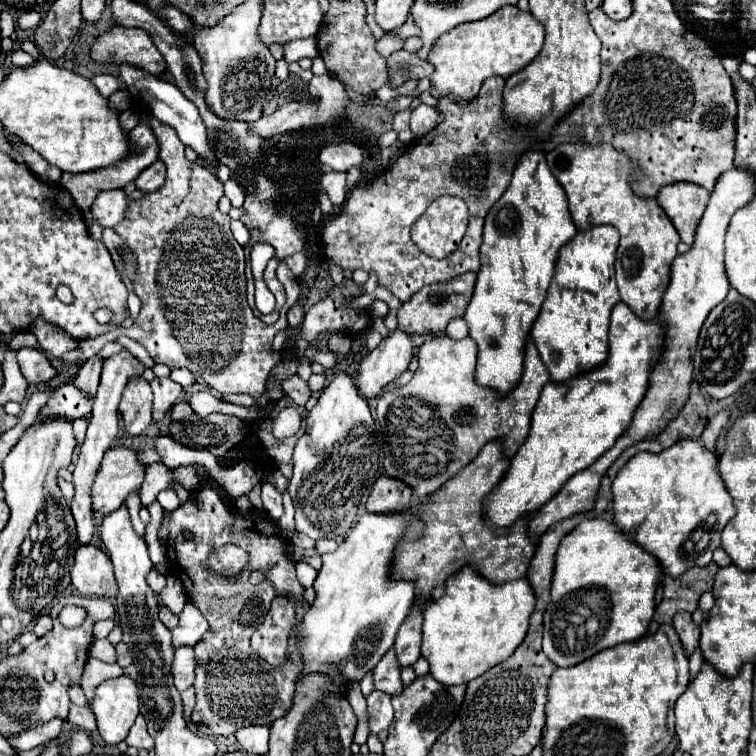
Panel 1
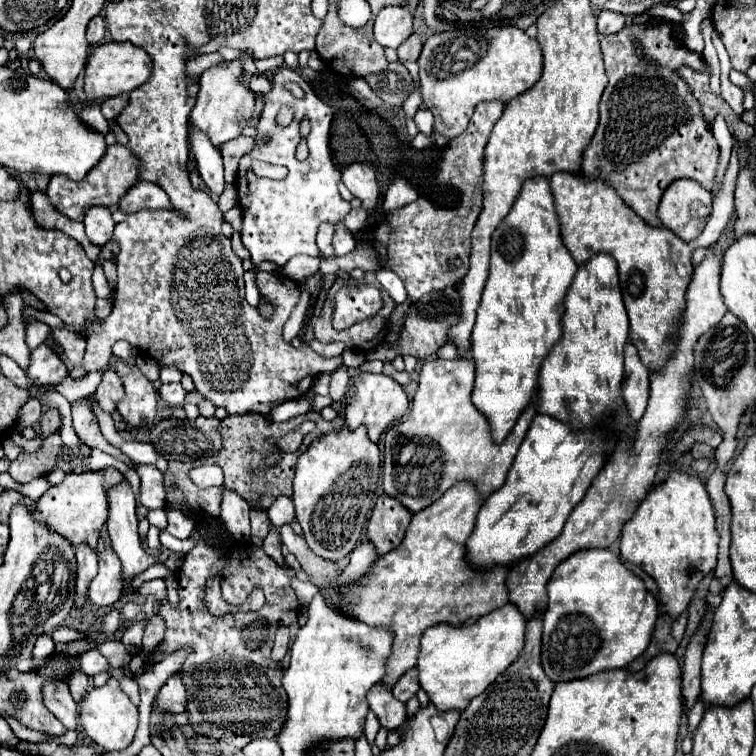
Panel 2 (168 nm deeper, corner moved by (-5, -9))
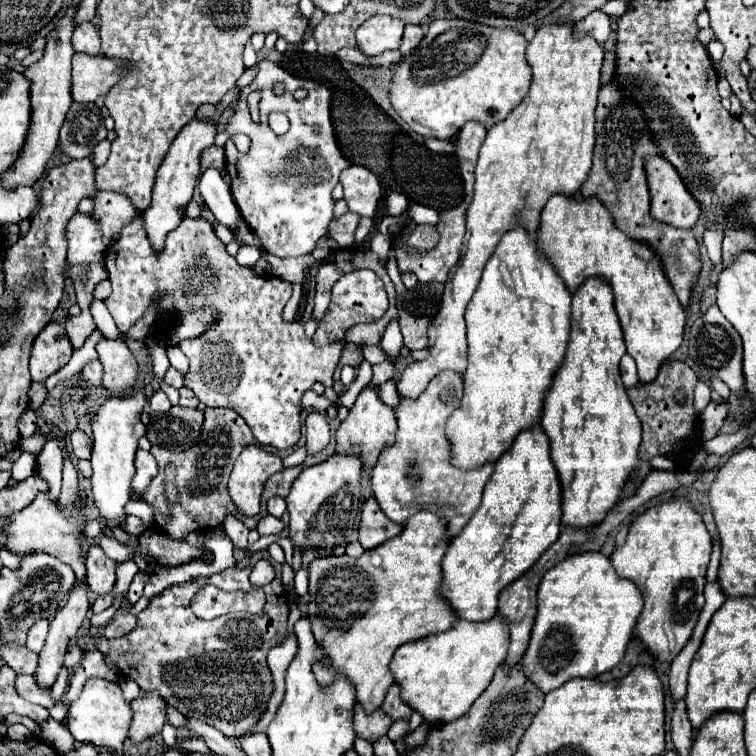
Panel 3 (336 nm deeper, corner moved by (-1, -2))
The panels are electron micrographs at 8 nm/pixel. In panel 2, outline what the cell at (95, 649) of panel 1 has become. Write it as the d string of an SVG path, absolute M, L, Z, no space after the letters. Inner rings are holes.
M93 648L93 650L89 650L89 652L85 652L85 654L81 656L81 670L83 670L87 676L95 676L97 672L107 670L107 668L109 668L107 658L105 658L97 648Z

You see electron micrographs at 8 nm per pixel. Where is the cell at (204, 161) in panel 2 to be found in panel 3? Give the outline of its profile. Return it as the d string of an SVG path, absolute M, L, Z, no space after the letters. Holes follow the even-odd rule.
M208 168L199 179L199 191L205 199L205 207L211 209L215 219L229 229L235 229L239 215L239 209L235 207L233 195L229 191L229 185L223 181L221 172L215 168Z

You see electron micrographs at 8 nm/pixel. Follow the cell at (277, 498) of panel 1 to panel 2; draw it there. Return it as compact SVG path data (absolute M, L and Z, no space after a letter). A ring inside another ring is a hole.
M469 482L455 484L435 504L413 514L405 538L395 550L377 558L375 566L359 582L345 586L335 586L341 570L333 562L319 558L307 546L305 538L297 536L289 524L279 528L283 544L291 554L295 554L309 580L319 588L323 598L327 598L331 608L347 612L351 618L355 616L367 626L391 630L393 646L383 676L383 686L387 686L387 690L391 690L395 682L415 666L419 640L427 628L443 622L461 626L469 618L479 618L507 604L505 576L509 570L497 566L479 572L465 560L465 542L473 532L479 508L481 502L477 490Z

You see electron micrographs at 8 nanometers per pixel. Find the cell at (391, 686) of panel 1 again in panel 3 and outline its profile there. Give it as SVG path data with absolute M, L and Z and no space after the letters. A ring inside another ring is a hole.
M355 703L355 733L357 733L357 737L363 737L373 743L379 737L387 735L391 725L393 725L393 721L385 711L377 709L373 713L367 713L361 703Z

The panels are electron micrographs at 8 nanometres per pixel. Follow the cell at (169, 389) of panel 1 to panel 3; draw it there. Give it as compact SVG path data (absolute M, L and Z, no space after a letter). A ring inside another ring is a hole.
M169 367L165 373L165 383L175 387L175 389L181 389L183 387L183 375L175 367Z

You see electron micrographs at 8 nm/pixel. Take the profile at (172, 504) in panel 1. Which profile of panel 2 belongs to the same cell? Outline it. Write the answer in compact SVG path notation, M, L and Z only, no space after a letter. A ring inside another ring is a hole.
M167 510L167 518L169 518L169 526L167 526L167 532L179 540L185 540L191 536L191 532L195 530L195 522L185 516L183 512L179 510Z

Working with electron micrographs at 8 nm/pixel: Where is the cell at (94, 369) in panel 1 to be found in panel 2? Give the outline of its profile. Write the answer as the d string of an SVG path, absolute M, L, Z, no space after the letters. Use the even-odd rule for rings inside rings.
M83 398L73 404L73 430L79 436L81 444L85 444L89 448L99 448L99 450L111 454L113 446L109 446L109 442L99 432L95 414L91 412L89 398Z

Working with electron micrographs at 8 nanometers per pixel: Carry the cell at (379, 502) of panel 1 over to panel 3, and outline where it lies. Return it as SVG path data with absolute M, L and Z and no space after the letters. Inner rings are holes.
M369 497L363 505L361 523L359 523L359 543L363 549L373 549L385 543L387 539L399 535L403 531L403 525L387 519L387 515L381 511L375 497Z

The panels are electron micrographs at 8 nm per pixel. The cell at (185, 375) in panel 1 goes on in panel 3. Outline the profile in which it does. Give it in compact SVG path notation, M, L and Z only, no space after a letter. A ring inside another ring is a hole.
M167 347L167 357L169 357L171 365L173 365L177 371L181 371L181 375L187 373L189 361L187 361L187 357L179 351L179 347Z

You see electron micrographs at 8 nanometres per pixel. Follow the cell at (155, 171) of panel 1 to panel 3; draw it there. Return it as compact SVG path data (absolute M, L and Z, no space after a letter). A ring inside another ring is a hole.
M101 191L93 195L95 209L93 217L99 219L101 231L103 231L103 241L111 243L119 237L121 227L131 221L137 215L135 205L125 193L115 193L115 191Z

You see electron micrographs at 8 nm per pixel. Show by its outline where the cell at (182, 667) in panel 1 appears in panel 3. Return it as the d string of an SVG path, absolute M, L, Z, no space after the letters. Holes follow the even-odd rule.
M147 691L145 697L133 699L131 707L135 715L129 729L129 737L133 741L143 741L161 733L167 715L167 701L159 695L159 691Z

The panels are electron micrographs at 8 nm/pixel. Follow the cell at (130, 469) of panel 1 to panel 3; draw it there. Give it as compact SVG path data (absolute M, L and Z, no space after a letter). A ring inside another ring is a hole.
M39 493L31 505L27 505L23 511L19 511L19 515L11 517L11 525L5 527L5 535L7 535L7 543L5 547L17 555L23 555L27 551L47 551L51 555L55 555L57 559L61 559L63 563L71 565L75 575L79 579L83 579L85 575L85 551L83 551L83 525L87 521L85 517L85 501L81 499L81 495L77 495L75 503L73 503L73 511L67 515L67 507L61 507L59 501L49 499L49 493Z

